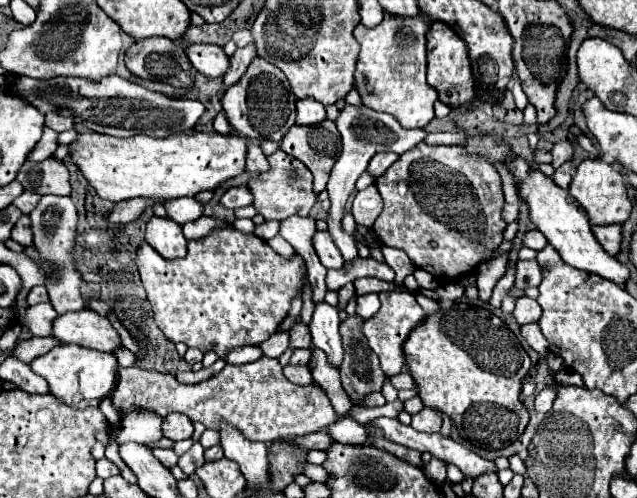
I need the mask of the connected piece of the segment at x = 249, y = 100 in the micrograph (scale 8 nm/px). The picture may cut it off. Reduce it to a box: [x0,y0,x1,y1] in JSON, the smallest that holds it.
[222,58,296,142]

